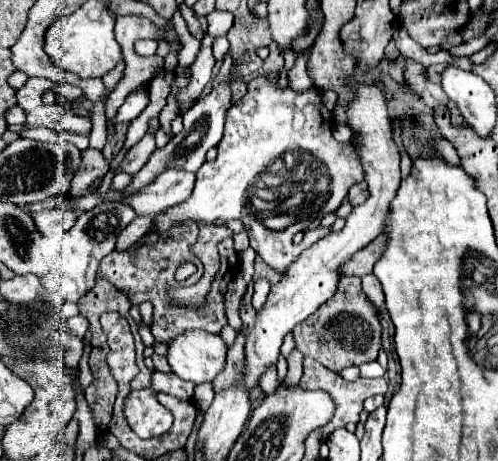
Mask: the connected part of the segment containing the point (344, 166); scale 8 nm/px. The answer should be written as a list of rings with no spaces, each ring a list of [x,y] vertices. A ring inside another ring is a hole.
[[[261,73],[247,83],[247,93],[227,111],[223,139],[219,141],[219,153],[215,161],[207,161],[196,172],[196,183],[191,197],[181,205],[165,209],[165,213],[157,213],[153,217],[153,233],[169,231],[173,225],[183,225],[185,221],[193,223],[209,223],[215,221],[229,223],[231,219],[239,219],[249,231],[251,247],[271,265],[275,271],[283,273],[289,263],[293,263],[299,255],[297,247],[291,247],[291,237],[297,231],[309,231],[309,225],[319,225],[321,217],[333,213],[341,201],[347,197],[351,185],[363,181],[361,163],[351,149],[349,143],[339,143],[331,135],[333,113],[325,109],[321,101],[321,93],[311,89],[307,93],[295,93],[291,87],[281,89],[279,85],[269,83],[267,73]],[[273,213],[291,217],[291,223],[283,231],[273,231]]]

